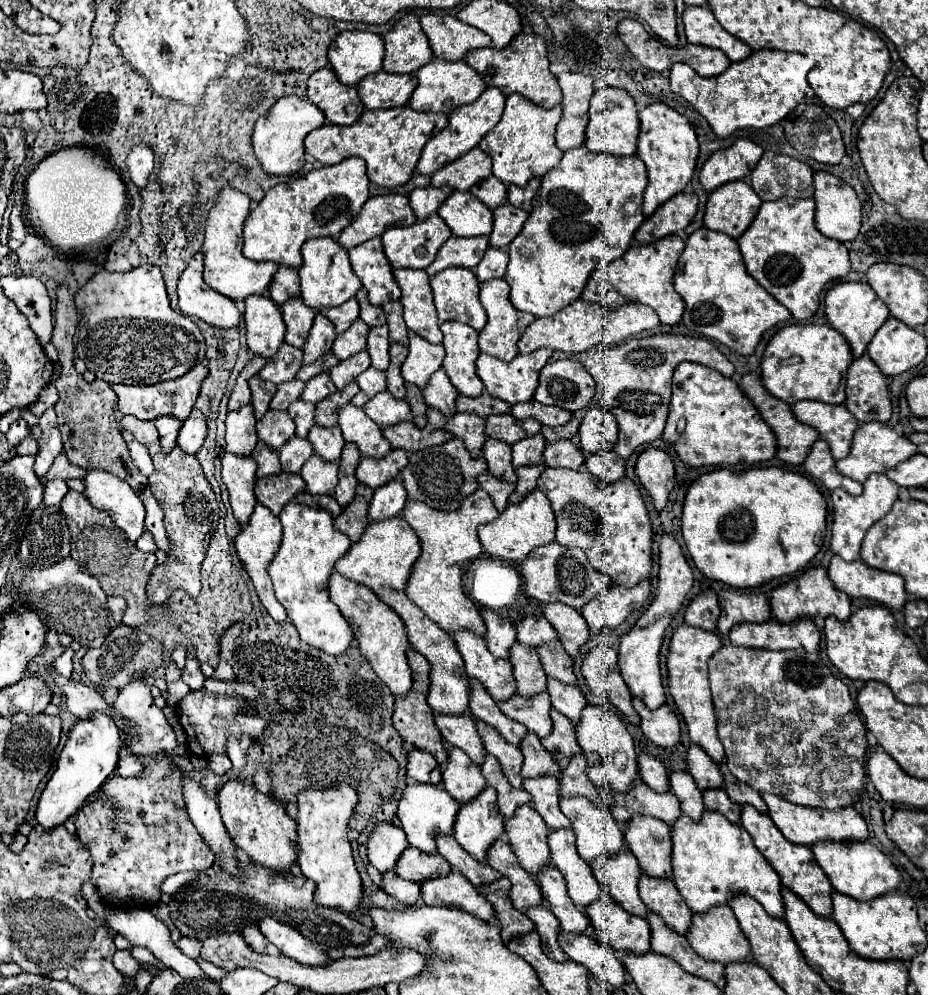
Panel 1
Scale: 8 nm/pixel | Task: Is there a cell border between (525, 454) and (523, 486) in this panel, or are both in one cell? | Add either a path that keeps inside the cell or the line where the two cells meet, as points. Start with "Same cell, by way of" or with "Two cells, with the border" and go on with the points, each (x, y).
Two cells, with the border (515, 469), (519, 468), (520, 466), (545, 464)

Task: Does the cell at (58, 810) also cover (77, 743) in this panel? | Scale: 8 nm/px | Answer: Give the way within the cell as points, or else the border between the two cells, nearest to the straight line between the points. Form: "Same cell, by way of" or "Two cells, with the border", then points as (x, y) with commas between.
Same cell, by way of (74, 777)

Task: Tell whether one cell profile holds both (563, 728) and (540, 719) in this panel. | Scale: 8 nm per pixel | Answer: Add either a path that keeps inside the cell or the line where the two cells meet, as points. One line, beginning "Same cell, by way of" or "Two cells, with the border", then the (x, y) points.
Two cells, with the border (539, 738), (544, 738), (544, 736), (548, 736), (548, 734), (552, 731), (553, 722), (550, 716), (550, 710), (553, 707)

